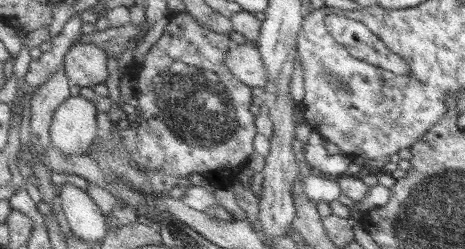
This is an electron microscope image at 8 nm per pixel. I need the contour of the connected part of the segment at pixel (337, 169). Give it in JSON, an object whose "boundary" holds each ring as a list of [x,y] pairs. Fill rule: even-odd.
{"boundary":[[[313,131],[312,137],[310,137],[310,145],[306,145],[305,155],[308,165],[313,171],[328,175],[334,179],[338,179],[354,162],[352,157],[346,154],[332,155],[326,147],[328,139],[324,138],[318,131]]]}

